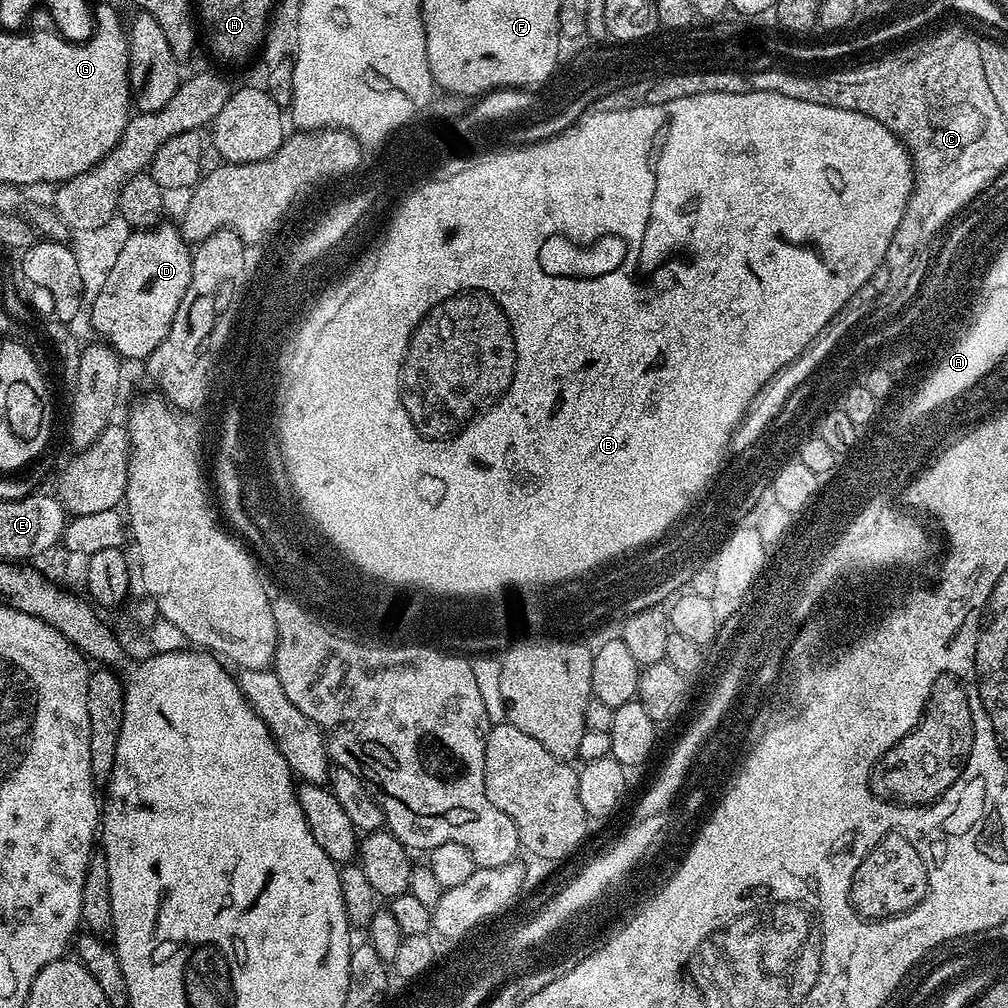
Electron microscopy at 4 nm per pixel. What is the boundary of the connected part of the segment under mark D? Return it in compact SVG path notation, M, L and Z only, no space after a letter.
M160 222L155 227L141 228L133 231L131 236L126 238L126 244L122 246L121 253L114 261L114 266L111 267L110 274L107 275L106 284L102 287L102 292L95 299L92 306L92 330L93 333L103 343L109 344L112 349L119 354L125 361L140 360L143 361L155 348L160 345L162 338L166 338L166 334L170 330L170 322L174 322L174 314L178 314L178 302L182 302L182 294L186 294L186 286L190 286L190 274L192 273L192 254L193 249L190 247L189 241L185 240L184 233L175 223L166 224Z

